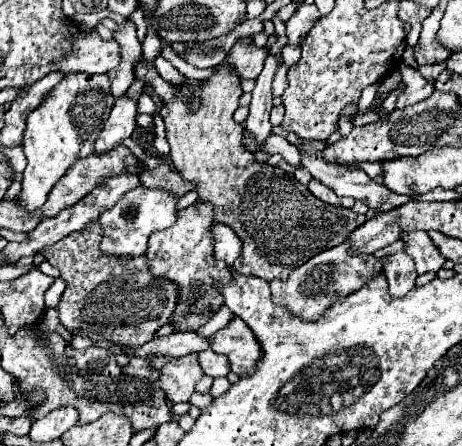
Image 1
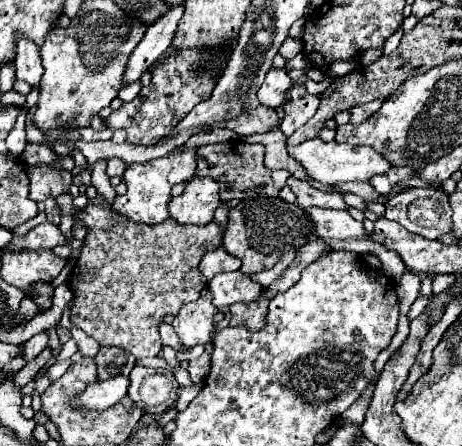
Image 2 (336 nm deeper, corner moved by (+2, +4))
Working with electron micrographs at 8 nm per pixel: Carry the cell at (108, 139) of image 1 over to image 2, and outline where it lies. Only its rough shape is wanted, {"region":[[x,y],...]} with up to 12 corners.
{"region":[[171,6],[147,28],[129,58],[125,84],[139,80],[171,46],[183,16]]}

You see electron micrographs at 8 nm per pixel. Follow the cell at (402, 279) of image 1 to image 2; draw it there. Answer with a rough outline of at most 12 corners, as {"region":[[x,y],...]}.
{"region":[[305,208],[317,238],[365,240],[345,210]]}

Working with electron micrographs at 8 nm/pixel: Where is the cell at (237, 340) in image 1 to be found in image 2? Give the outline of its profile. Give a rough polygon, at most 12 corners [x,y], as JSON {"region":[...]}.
{"region":[[205,286],[173,320],[181,344],[211,342],[217,308]]}

